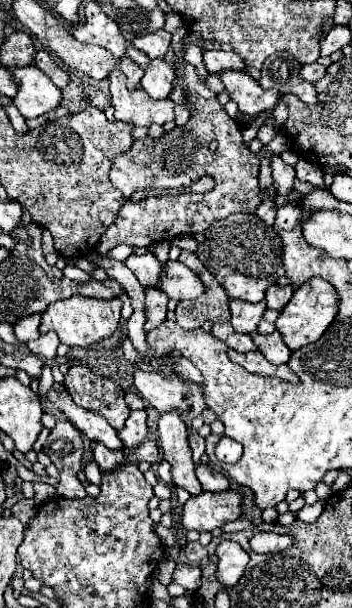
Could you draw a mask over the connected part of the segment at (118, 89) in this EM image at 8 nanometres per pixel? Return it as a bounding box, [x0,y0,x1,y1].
[108,68,174,126]

